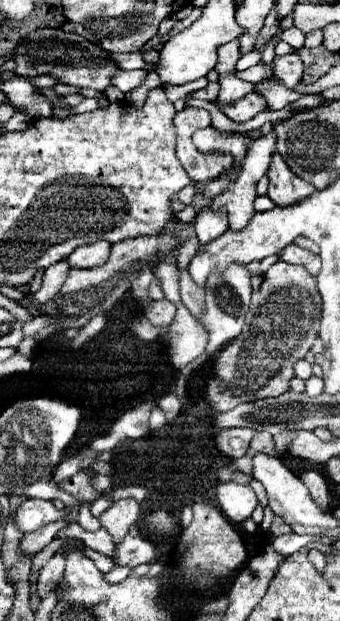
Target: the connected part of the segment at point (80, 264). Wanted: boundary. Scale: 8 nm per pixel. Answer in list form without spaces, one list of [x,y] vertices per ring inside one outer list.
[[[97,241],[91,245],[77,247],[67,257],[67,263],[75,269],[93,269],[93,267],[101,267],[103,263],[107,263],[109,253],[111,253],[111,245],[107,245],[107,241]]]

